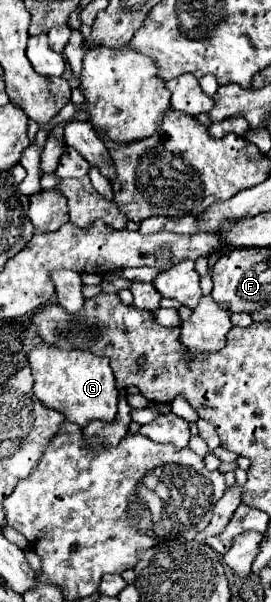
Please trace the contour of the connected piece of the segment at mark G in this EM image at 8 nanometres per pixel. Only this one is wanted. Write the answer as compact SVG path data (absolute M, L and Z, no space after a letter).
M38 344L30 352L30 368L36 380L34 396L42 400L46 408L58 410L66 420L84 426L92 420L116 420L118 412L118 388L114 372L108 366L108 358L98 358L84 350L60 350L46 344Z

